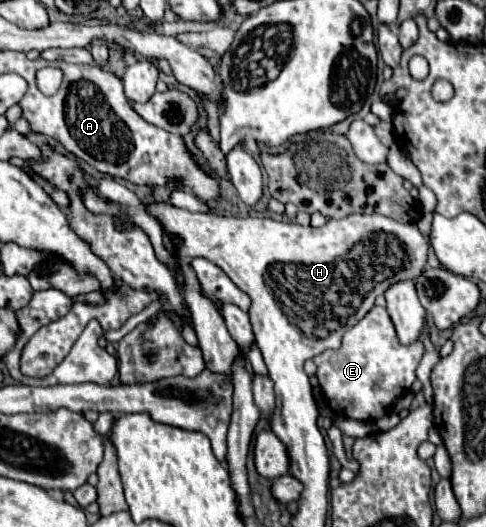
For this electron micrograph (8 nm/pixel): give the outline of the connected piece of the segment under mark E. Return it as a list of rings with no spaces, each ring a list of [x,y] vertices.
[[[374,306],[354,328],[344,334],[340,348],[324,350],[314,358],[318,368],[316,378],[332,412],[346,418],[372,422],[380,418],[398,396],[410,390],[416,380],[416,368],[422,354],[422,342],[402,346],[388,312],[382,306]]]

